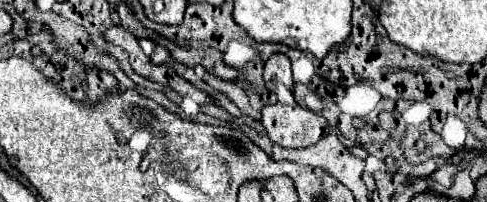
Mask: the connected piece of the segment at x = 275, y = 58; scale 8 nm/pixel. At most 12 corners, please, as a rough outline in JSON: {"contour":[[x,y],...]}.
{"contour":[[275,53],[265,63],[263,79],[269,91],[283,83],[293,91],[291,61]]}

